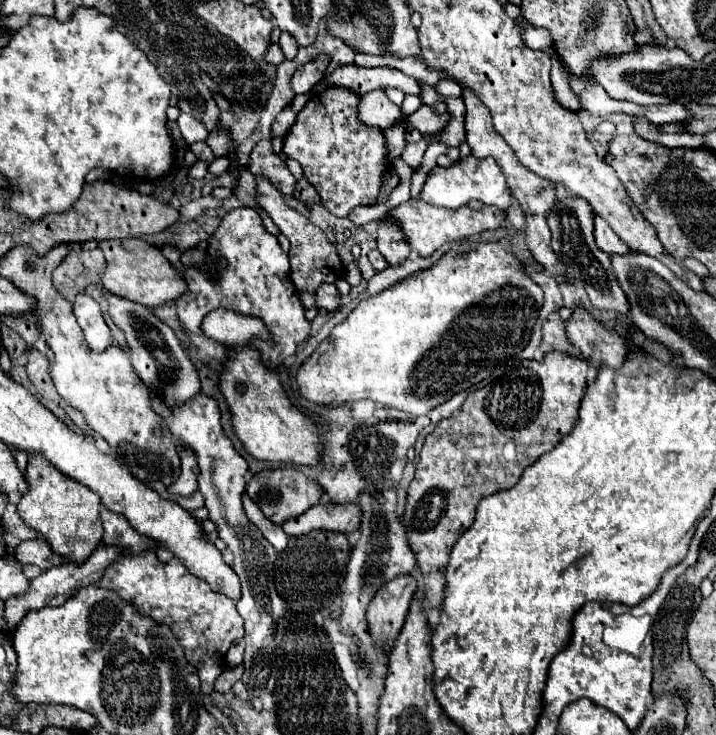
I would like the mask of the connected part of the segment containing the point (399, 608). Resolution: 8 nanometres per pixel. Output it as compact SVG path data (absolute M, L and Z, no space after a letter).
M398 576L386 582L368 606L368 624L376 640L394 642L404 626L412 594L418 592L418 584L412 576Z

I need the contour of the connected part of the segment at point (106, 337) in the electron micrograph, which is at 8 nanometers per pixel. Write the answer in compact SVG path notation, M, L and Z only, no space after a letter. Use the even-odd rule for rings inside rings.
M84 294L76 296L74 316L76 316L76 320L78 320L78 324L86 336L86 342L92 350L102 352L112 344L110 328L102 318L100 306L90 296L84 296Z

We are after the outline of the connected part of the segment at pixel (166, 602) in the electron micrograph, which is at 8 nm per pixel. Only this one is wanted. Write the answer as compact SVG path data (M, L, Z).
M102 508L100 520L104 526L102 544L124 548L124 556L106 568L98 586L114 590L116 594L120 594L120 598L124 598L124 602L134 604L136 610L140 610L140 614L152 616L158 624L168 626L182 644L182 648L188 646L186 660L198 670L202 690L206 690L204 694L210 694L214 690L216 678L226 668L224 656L228 648L244 636L244 624L236 610L236 604L224 598L222 594L212 592L210 586L204 580L190 574L182 562L160 562L156 558L156 546L152 546L152 540L138 534L122 514L114 514Z

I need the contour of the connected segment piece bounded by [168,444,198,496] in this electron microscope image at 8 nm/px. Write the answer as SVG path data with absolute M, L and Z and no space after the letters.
M178 444L178 454L182 460L182 474L180 478L168 488L172 494L180 494L180 496L190 496L194 490L198 490L198 464L196 464L196 456L192 452L190 446Z

